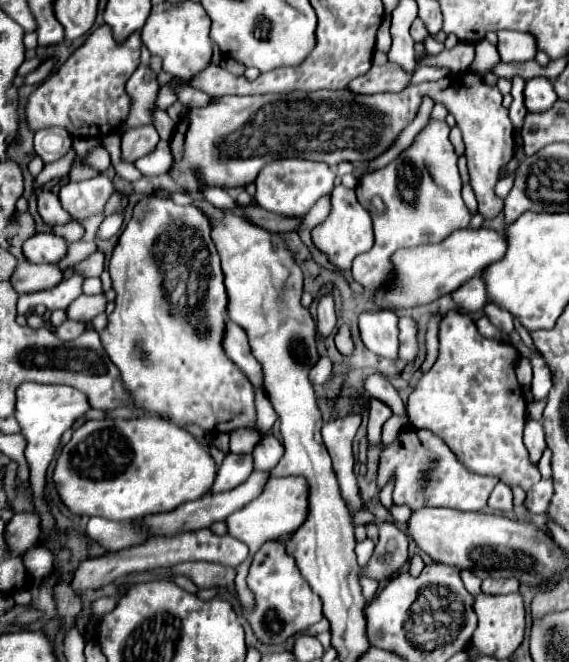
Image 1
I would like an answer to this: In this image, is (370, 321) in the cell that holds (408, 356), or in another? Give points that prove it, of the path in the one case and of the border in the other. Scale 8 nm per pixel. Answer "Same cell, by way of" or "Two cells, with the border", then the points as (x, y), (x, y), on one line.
Two cells, with the border (399, 317), (399, 359)

